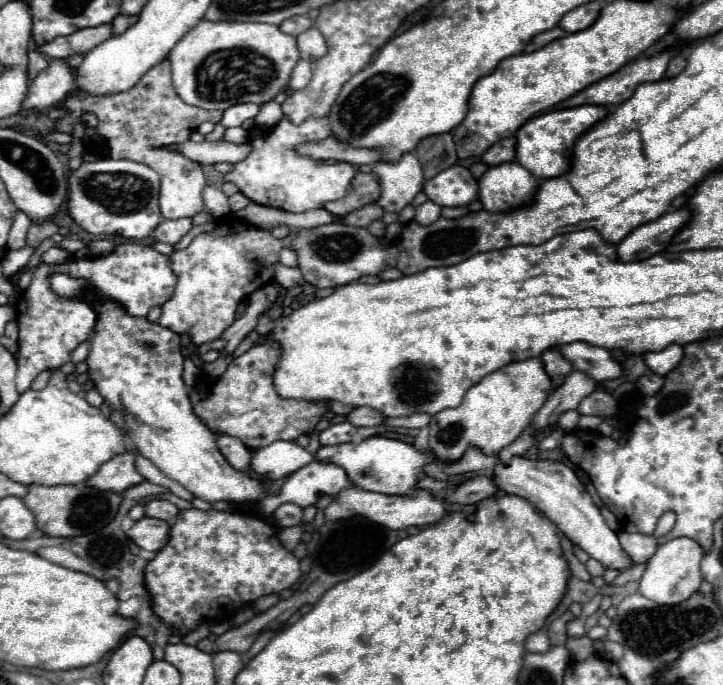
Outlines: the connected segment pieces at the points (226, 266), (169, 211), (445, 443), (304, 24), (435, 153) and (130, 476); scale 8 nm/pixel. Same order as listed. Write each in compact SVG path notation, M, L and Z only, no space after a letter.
M226 218L214 231L196 235L186 249L168 255L178 283L172 297L162 305L158 325L172 329L180 337L188 335L194 345L218 339L224 329L232 325L238 303L248 299L248 295L262 285L272 283L280 249L292 247L292 237L296 237L296 231L290 231L286 237L278 239L268 229L260 229L256 225L244 225L232 234L227 230Z
M164 59L160 65L152 67L130 91L94 97L88 93L80 93L78 97L68 97L64 105L74 111L64 119L56 121L56 129L62 133L72 133L72 125L80 121L84 111L90 111L98 117L98 135L92 141L86 141L86 149L92 153L108 153L112 159L128 159L136 163L144 163L152 167L162 181L160 189L160 213L164 219L180 219L180 217L194 217L204 209L202 189L206 187L206 179L198 163L186 159L180 153L168 153L162 147L168 143L184 143L188 141L190 133L202 121L218 123L222 113L220 111L206 111L200 107L186 105L172 87L170 75L170 61Z
M526 359L518 363L510 363L482 381L478 381L458 407L442 409L430 421L430 437L428 449L440 457L440 461L460 461L464 453L472 447L482 453L496 455L502 447L510 445L524 427L530 425L536 411L544 405L546 393L550 393L550 379L544 373L542 359Z
M290 17L290 19L286 19L286 21L282 21L280 23L280 31L284 31L284 33L288 33L288 35L300 35L302 31L306 31L308 27L312 27L312 21L308 19L308 17Z
M450 133L430 135L430 137L422 139L418 143L418 147L414 149L414 155L422 163L426 179L432 179L436 173L452 167L458 161Z
M134 451L116 455L110 461L106 461L98 469L98 473L92 475L86 483L96 489L102 489L102 491L122 493L124 489L130 489L132 485L138 485L140 481L144 481L144 477L136 471L134 459L136 459Z

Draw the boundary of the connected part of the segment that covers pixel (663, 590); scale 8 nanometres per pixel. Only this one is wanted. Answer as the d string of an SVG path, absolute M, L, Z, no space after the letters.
M680 537L672 539L656 549L656 553L648 559L646 571L640 577L640 595L656 601L658 605L676 605L686 601L692 593L700 589L702 573L700 573L700 561L704 557L704 551L698 543L692 539Z

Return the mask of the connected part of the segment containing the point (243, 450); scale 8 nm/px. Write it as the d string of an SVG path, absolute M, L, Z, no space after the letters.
M220 435L218 437L218 447L220 453L224 455L224 459L238 471L246 471L250 467L250 459L252 459L252 451L236 437L230 435Z

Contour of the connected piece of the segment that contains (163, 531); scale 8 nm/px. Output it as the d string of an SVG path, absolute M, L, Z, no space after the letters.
M140 519L134 523L134 527L126 533L130 539L136 541L138 547L148 551L160 551L170 537L170 523L162 519Z

